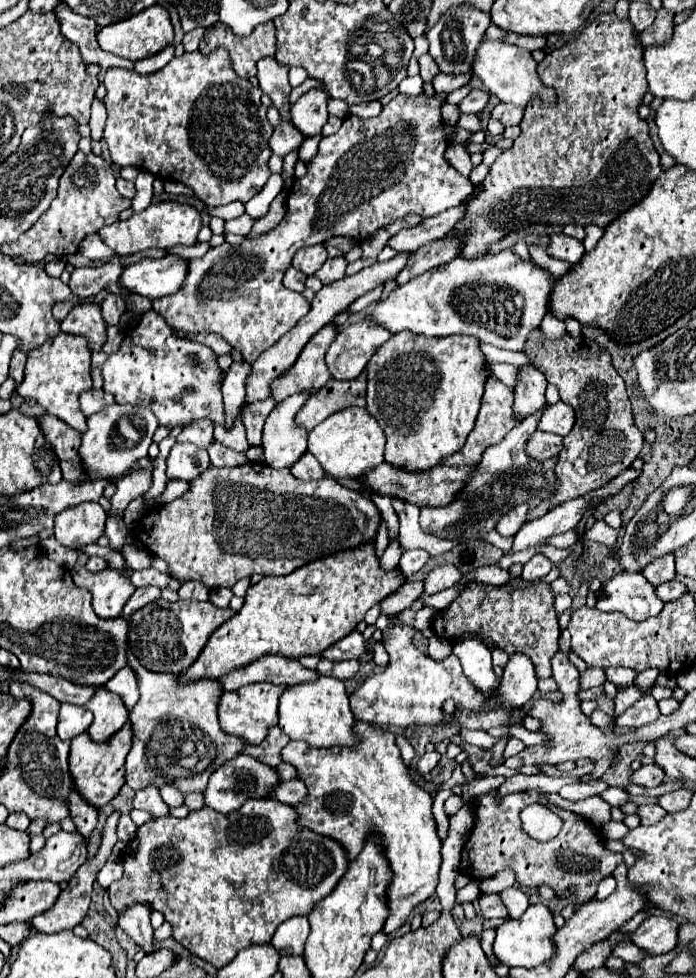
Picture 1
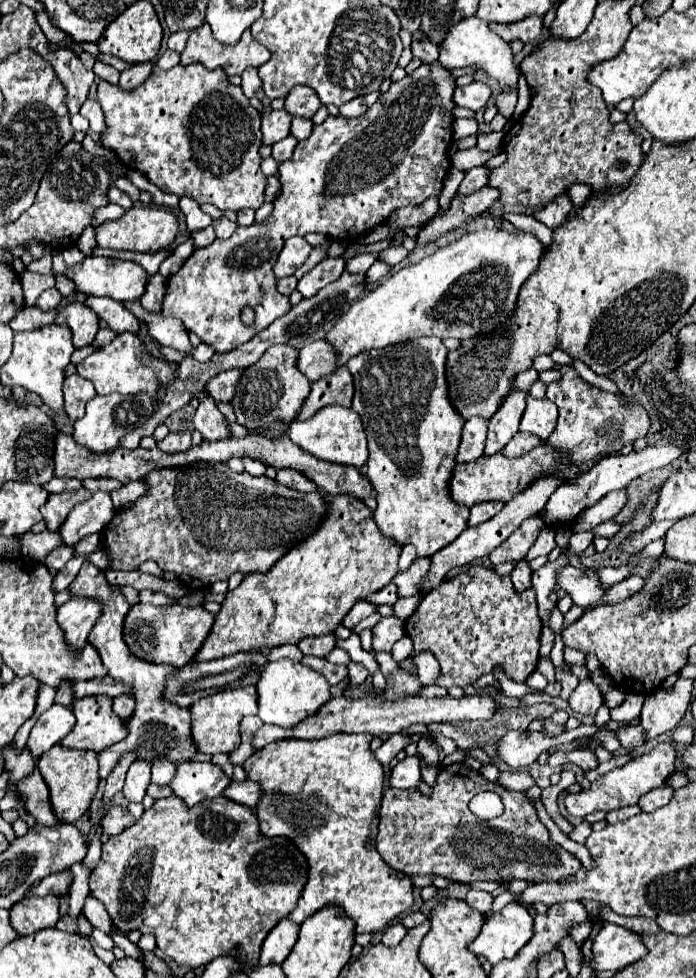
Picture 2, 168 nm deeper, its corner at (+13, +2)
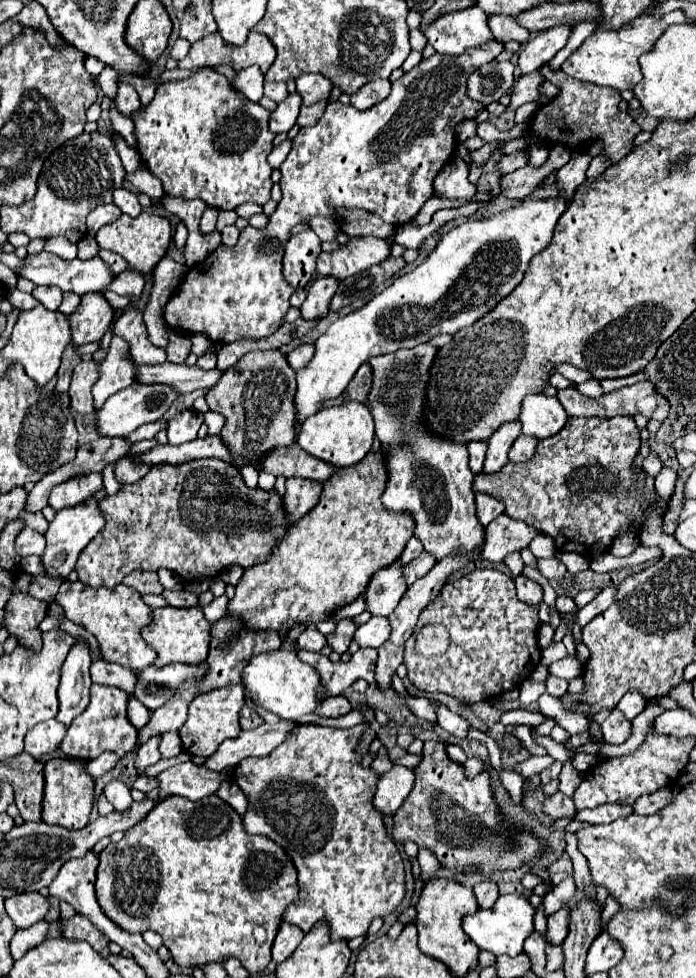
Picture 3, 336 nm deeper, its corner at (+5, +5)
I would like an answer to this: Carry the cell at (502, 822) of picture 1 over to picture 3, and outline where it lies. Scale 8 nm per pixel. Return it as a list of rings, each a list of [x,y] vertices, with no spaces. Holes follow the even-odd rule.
[[[425,742],[423,762],[415,768],[415,776],[413,790],[393,816],[395,842],[403,844],[411,840],[419,848],[431,850],[451,872],[487,876],[499,870],[515,870],[523,864],[533,864],[549,850],[549,846],[533,832],[507,826],[495,800],[489,772],[467,778],[463,766],[447,758],[441,742]]]

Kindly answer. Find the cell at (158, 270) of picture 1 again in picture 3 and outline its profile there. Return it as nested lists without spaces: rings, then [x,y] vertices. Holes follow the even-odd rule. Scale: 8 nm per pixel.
[[[41,252],[35,256],[27,256],[23,270],[19,272],[19,276],[35,282],[35,284],[53,284],[59,286],[63,292],[75,292],[79,296],[87,294],[87,292],[105,292],[107,286],[115,280],[115,274],[111,270],[111,266],[107,262],[103,262],[99,256],[89,258],[89,260],[81,260],[81,258],[73,258],[73,260],[63,260],[55,254],[49,252]]]

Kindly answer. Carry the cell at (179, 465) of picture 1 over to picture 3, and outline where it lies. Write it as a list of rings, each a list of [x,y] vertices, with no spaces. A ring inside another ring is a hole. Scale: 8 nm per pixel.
[[[183,410],[183,414],[175,416],[171,422],[169,422],[169,428],[167,428],[167,438],[169,438],[169,444],[185,444],[185,442],[191,442],[197,438],[197,430],[199,426],[203,424],[203,412],[197,412],[197,410]]]

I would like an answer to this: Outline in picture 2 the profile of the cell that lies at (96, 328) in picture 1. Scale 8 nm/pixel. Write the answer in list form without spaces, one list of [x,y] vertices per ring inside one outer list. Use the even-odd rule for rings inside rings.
[[[71,303],[67,305],[55,319],[57,325],[67,325],[71,327],[71,333],[73,333],[73,345],[79,349],[79,347],[85,347],[85,345],[91,345],[97,331],[99,331],[99,317],[97,313],[83,305],[83,303]]]

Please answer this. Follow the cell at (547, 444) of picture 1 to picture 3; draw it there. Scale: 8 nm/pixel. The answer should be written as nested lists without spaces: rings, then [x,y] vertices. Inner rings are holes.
[[[521,434],[521,436],[513,442],[513,446],[511,446],[509,460],[511,460],[511,462],[527,462],[527,460],[533,456],[533,452],[535,452],[537,442],[539,442],[537,438],[527,436],[527,434]]]

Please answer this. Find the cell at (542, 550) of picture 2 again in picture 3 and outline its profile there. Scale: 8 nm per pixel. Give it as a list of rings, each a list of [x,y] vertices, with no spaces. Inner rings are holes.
[[[509,554],[507,558],[505,558],[505,564],[509,566],[509,570],[511,570],[511,576],[519,576],[521,572],[523,572],[523,568],[525,568],[525,564],[523,564],[523,558],[521,558],[521,554]]]

